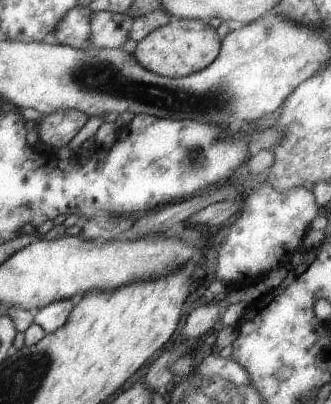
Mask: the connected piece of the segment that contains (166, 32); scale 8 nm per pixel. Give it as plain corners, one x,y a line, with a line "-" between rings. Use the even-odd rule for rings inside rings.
169,17
167,25
152,31
138,41
133,54
141,67
166,78
187,77
211,65
221,51
220,37
216,29
204,20

